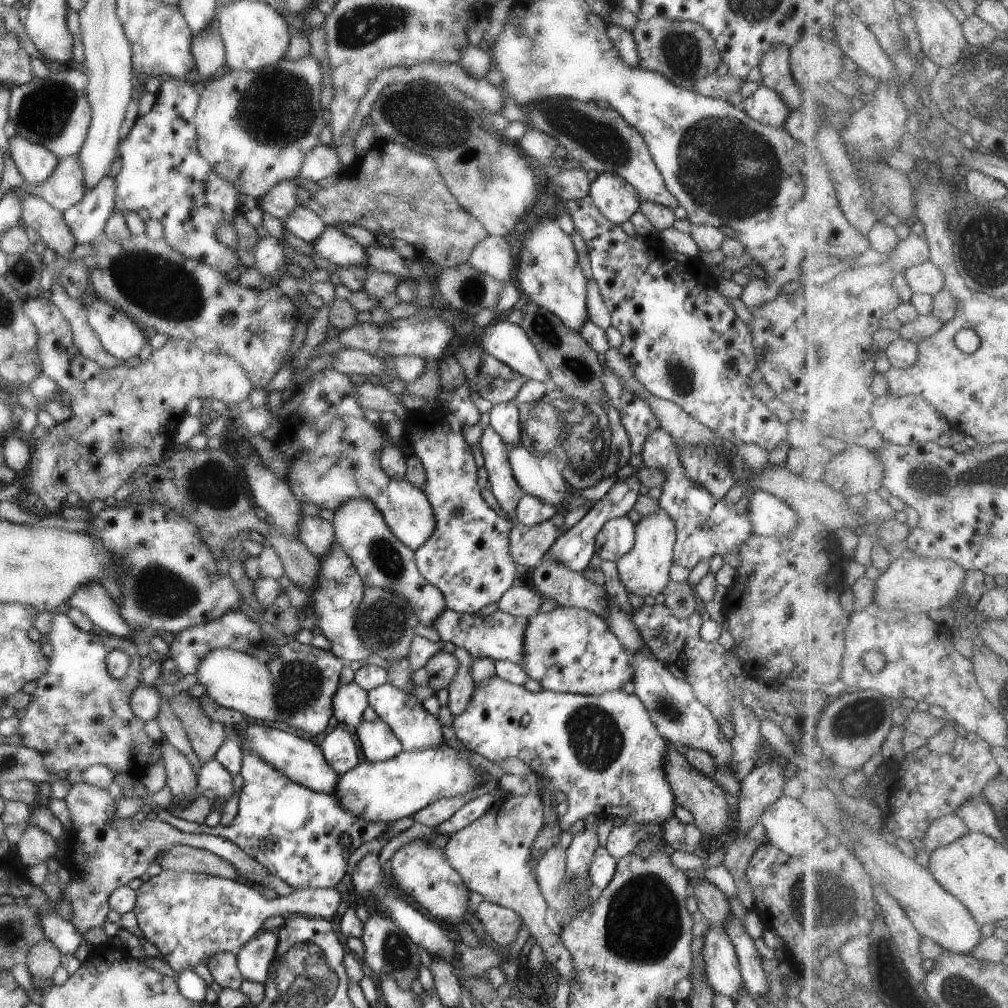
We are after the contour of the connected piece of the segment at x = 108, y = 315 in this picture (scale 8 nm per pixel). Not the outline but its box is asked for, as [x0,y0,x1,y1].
[87,296,147,359]

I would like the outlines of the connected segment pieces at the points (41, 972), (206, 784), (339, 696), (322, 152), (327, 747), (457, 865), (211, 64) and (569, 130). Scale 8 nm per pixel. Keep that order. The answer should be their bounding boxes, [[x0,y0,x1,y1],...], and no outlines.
[[24,938,63,987],[197,760,234,799],[333,681,369,728],[299,144,347,183],[318,726,360,774],[443,808,575,986],[190,16,226,81],[521,98,679,211]]

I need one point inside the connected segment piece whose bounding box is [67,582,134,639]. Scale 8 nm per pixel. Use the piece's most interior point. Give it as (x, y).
(92, 599)

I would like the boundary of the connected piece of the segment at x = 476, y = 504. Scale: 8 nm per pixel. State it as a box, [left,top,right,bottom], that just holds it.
[404,383,517,614]

